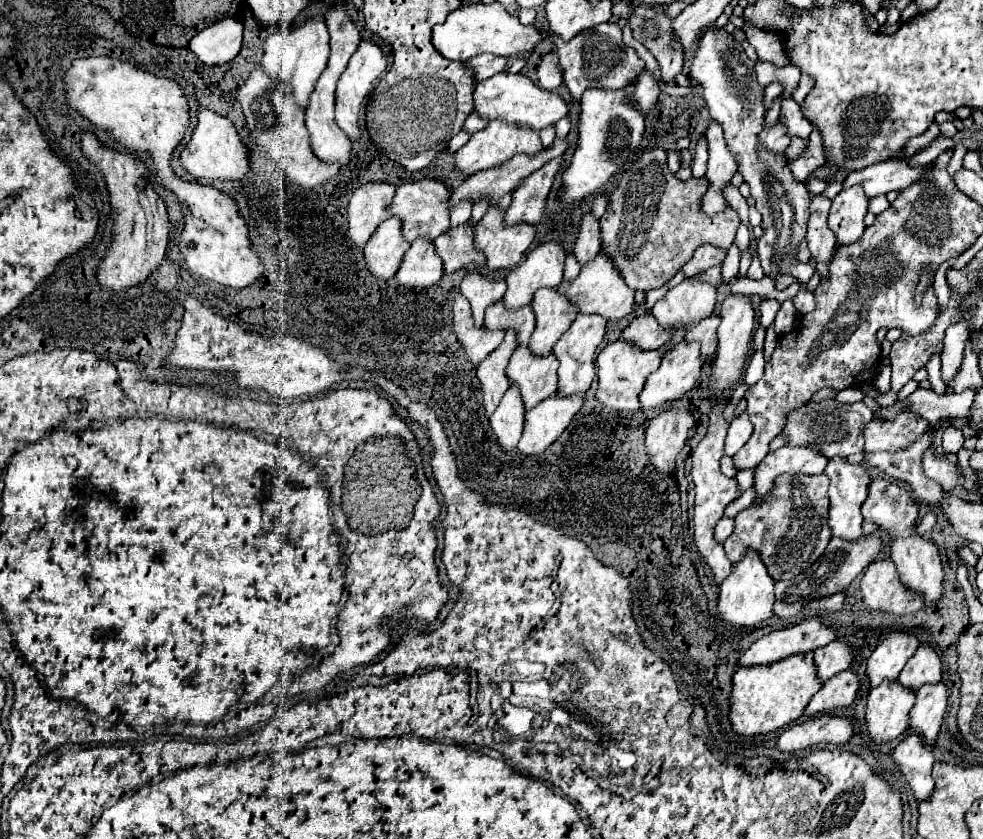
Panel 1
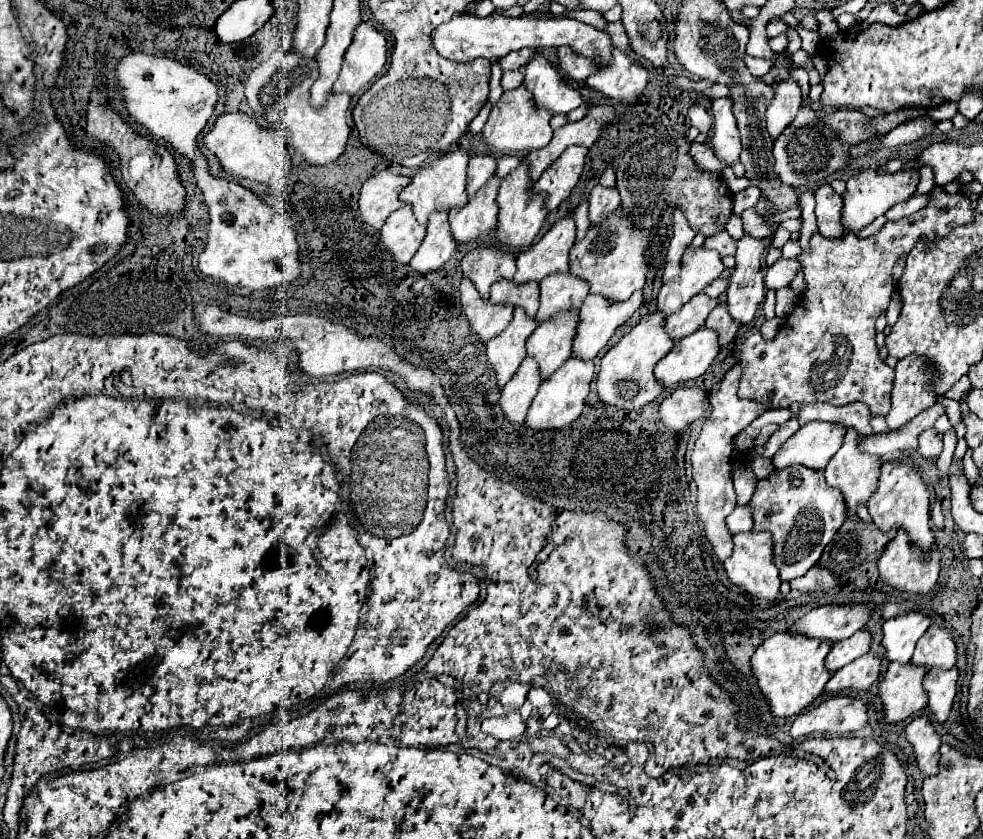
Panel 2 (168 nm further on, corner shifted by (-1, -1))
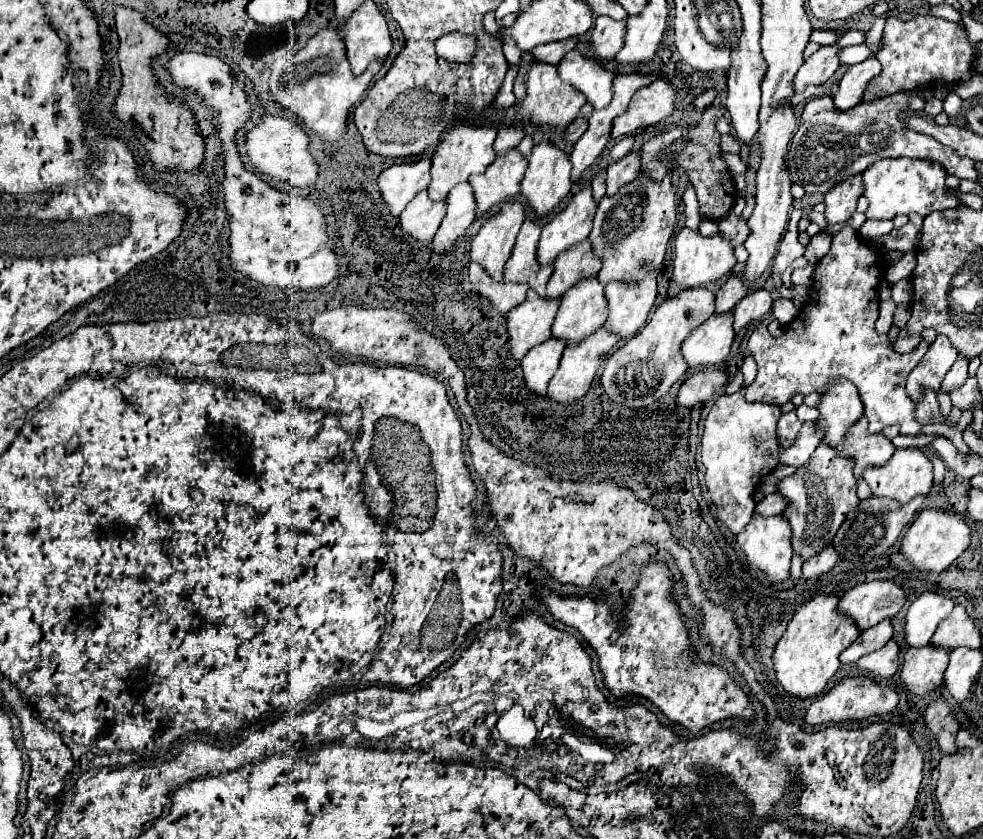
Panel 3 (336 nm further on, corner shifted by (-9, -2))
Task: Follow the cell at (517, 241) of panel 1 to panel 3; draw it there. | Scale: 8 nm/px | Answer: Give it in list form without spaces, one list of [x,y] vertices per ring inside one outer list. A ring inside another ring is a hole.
[[[541,142],[541,144],[533,146],[533,152],[529,156],[529,166],[521,180],[521,198],[531,206],[531,210],[537,216],[543,218],[543,216],[551,214],[563,202],[563,198],[571,192],[569,172],[571,172],[571,162],[563,150],[559,150],[551,142]]]

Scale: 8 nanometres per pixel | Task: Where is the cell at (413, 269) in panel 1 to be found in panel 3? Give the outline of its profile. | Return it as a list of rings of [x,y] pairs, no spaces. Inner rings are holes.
[[[463,182],[461,186],[455,186],[449,192],[449,198],[445,200],[447,204],[447,214],[433,238],[433,252],[435,254],[445,254],[447,250],[453,248],[457,238],[469,228],[473,222],[473,190],[469,182]]]

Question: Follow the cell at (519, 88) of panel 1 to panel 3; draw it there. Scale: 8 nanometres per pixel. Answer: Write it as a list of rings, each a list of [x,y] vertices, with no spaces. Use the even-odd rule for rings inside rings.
[[[571,50],[557,64],[557,74],[581,92],[593,108],[605,108],[611,102],[611,82],[615,74],[609,72],[601,60]]]

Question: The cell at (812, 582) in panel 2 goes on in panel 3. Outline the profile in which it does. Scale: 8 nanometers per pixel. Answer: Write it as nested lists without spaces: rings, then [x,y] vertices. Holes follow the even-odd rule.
[[[827,546],[821,554],[817,554],[817,558],[811,558],[811,562],[803,564],[803,576],[811,578],[811,576],[821,576],[825,572],[829,572],[835,564],[837,564],[839,556],[833,550],[833,546]]]

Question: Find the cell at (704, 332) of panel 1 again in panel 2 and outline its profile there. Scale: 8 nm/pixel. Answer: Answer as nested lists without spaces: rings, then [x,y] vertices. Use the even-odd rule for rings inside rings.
[[[721,301],[721,303],[711,311],[711,315],[707,317],[705,327],[715,329],[715,331],[719,333],[719,345],[725,347],[725,345],[729,345],[729,343],[735,339],[741,323],[739,323],[739,321],[733,321],[733,319],[729,317],[727,305],[725,305],[725,301]]]

